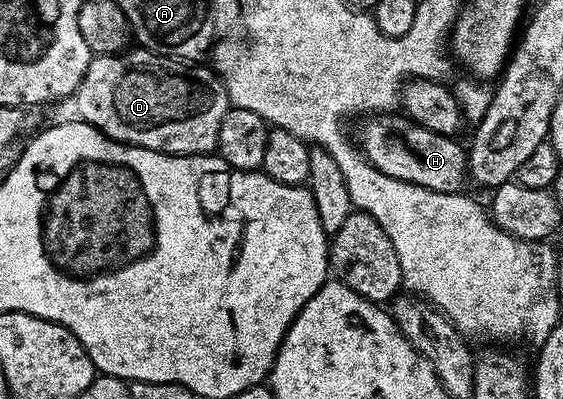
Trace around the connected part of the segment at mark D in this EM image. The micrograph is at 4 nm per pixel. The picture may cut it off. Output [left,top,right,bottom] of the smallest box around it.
[74,49,229,155]

